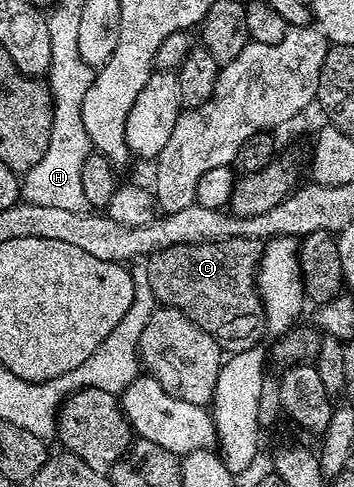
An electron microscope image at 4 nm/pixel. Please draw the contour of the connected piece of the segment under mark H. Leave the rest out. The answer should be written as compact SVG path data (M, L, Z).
M61 64L49 70L48 87L53 101L50 143L42 160L34 168L23 173L21 179L23 201L38 206L59 207L71 212L84 212L89 209L82 187L82 167L94 147L82 120L82 102L94 78L95 71L88 65L78 68L71 64Z

